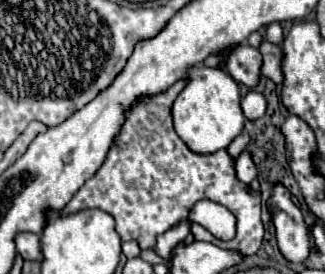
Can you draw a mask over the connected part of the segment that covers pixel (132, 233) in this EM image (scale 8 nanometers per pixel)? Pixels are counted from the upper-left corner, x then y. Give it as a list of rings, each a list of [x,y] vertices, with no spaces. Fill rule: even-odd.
[[[178,80],[162,96],[154,96],[150,100],[142,98],[128,112],[122,132],[114,140],[106,162],[62,208],[62,214],[74,214],[84,208],[100,208],[116,220],[122,240],[136,240],[144,250],[154,248],[156,236],[178,224],[178,220],[184,220],[198,200],[212,200],[234,212],[238,220],[238,234],[230,242],[220,242],[200,224],[192,224],[192,234],[196,240],[212,242],[218,248],[238,252],[242,256],[256,254],[264,238],[260,194],[248,194],[246,186],[234,180],[234,160],[226,150],[218,150],[214,154],[196,154],[178,138],[172,128],[170,108],[184,84],[186,80]]]

